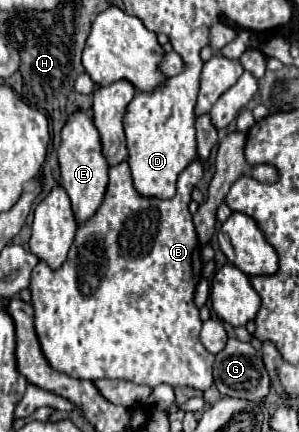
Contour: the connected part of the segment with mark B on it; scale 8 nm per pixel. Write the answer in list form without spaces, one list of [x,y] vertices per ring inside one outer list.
[[[121,162],[113,168],[109,168],[109,186],[107,186],[107,194],[103,198],[101,208],[95,212],[93,218],[89,218],[83,226],[77,228],[75,240],[71,244],[69,256],[65,260],[65,264],[59,270],[49,270],[49,266],[45,262],[39,262],[33,270],[31,276],[31,306],[33,306],[33,316],[35,316],[35,332],[37,338],[41,342],[41,350],[49,362],[49,366],[53,366],[53,370],[67,374],[71,378],[83,378],[83,380],[97,380],[97,378],[121,378],[121,380],[129,380],[135,384],[147,384],[147,386],[159,386],[159,384],[169,384],[173,388],[195,388],[205,392],[207,388],[213,386],[213,362],[215,356],[209,354],[199,338],[201,334],[201,320],[199,320],[199,310],[193,304],[193,292],[195,286],[201,278],[201,250],[199,250],[199,240],[195,234],[195,226],[191,220],[191,212],[189,212],[189,202],[191,202],[191,190],[193,186],[201,180],[203,176],[203,168],[197,162],[189,164],[177,180],[177,194],[171,200],[159,200],[159,198],[141,198],[137,194],[137,190],[133,188],[133,180],[131,180],[131,172],[127,162]]]

